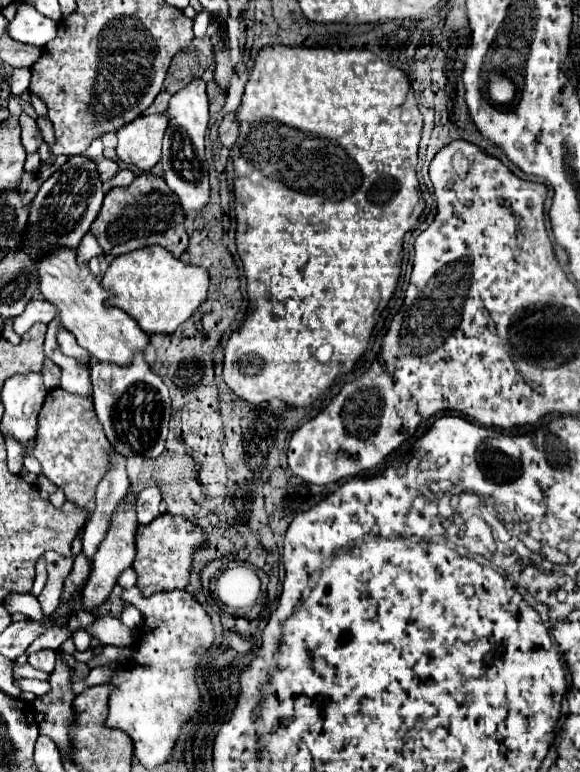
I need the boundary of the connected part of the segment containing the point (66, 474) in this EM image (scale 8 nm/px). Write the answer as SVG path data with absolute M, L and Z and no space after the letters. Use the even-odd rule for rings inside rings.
M60 387L52 389L42 405L38 415L38 435L34 455L42 465L42 473L66 493L66 499L84 507L88 513L94 511L94 493L108 471L108 439L100 427L100 421L94 415L94 407L88 399L76 397L62 391Z

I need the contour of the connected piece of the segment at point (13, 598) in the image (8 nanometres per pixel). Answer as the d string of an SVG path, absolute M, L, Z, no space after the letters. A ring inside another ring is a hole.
M14 593L14 595L8 595L6 601L4 601L4 607L10 611L10 613L26 613L32 621L36 623L42 623L42 621L48 621L48 615L42 613L42 607L38 603L38 599L30 593Z

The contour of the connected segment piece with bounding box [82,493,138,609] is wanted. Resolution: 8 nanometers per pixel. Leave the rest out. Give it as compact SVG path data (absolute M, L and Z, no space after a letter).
M130 493L128 497L122 499L120 507L116 507L116 515L112 515L112 523L108 527L108 535L104 537L104 543L100 543L94 559L94 569L88 579L88 585L84 587L84 597L82 603L86 609L96 609L100 607L106 597L110 595L112 587L116 585L118 575L128 569L136 557L136 531L138 531L138 521L136 521L136 507L134 507L134 495Z

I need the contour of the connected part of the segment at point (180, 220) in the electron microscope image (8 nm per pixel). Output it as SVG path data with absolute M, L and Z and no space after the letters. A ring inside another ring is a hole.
M142 173L128 187L110 189L90 231L102 245L104 253L112 257L148 245L162 245L174 257L180 257L188 247L188 233L184 229L184 211L180 201L176 199L176 193L166 187L166 181L152 173Z

